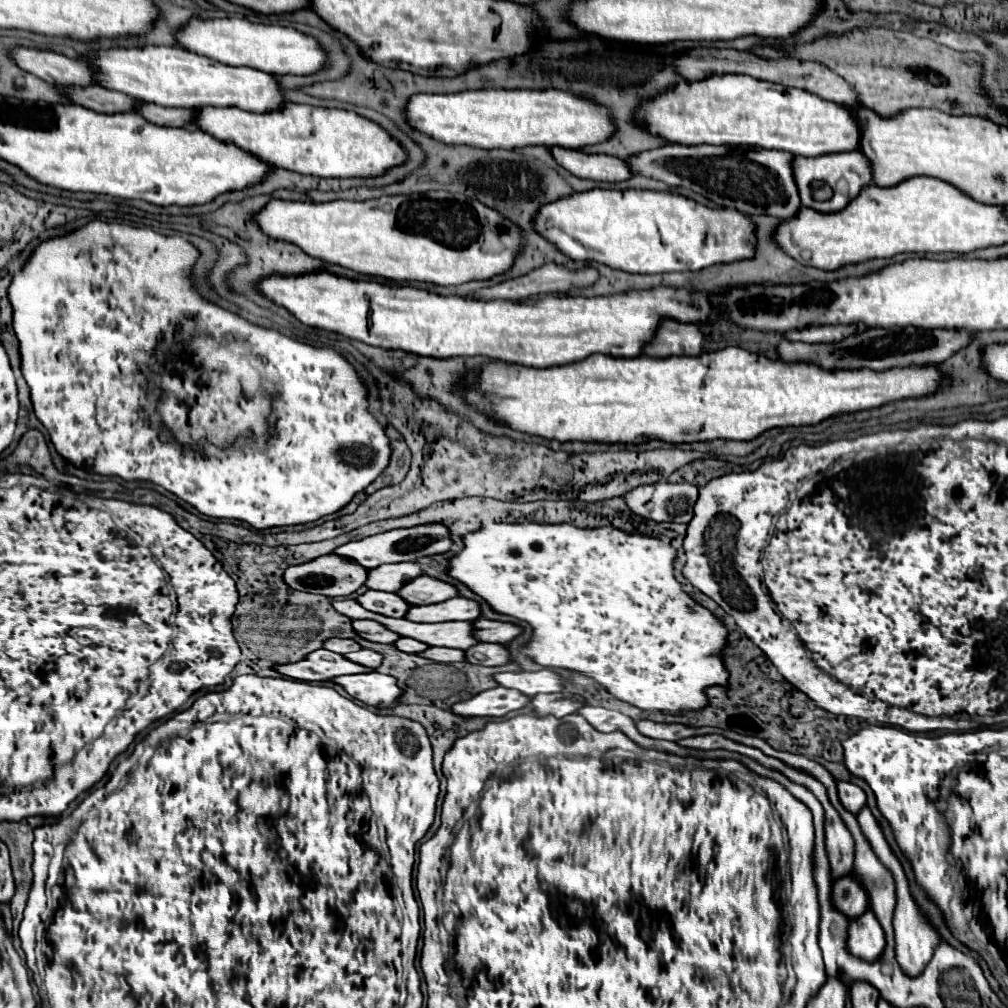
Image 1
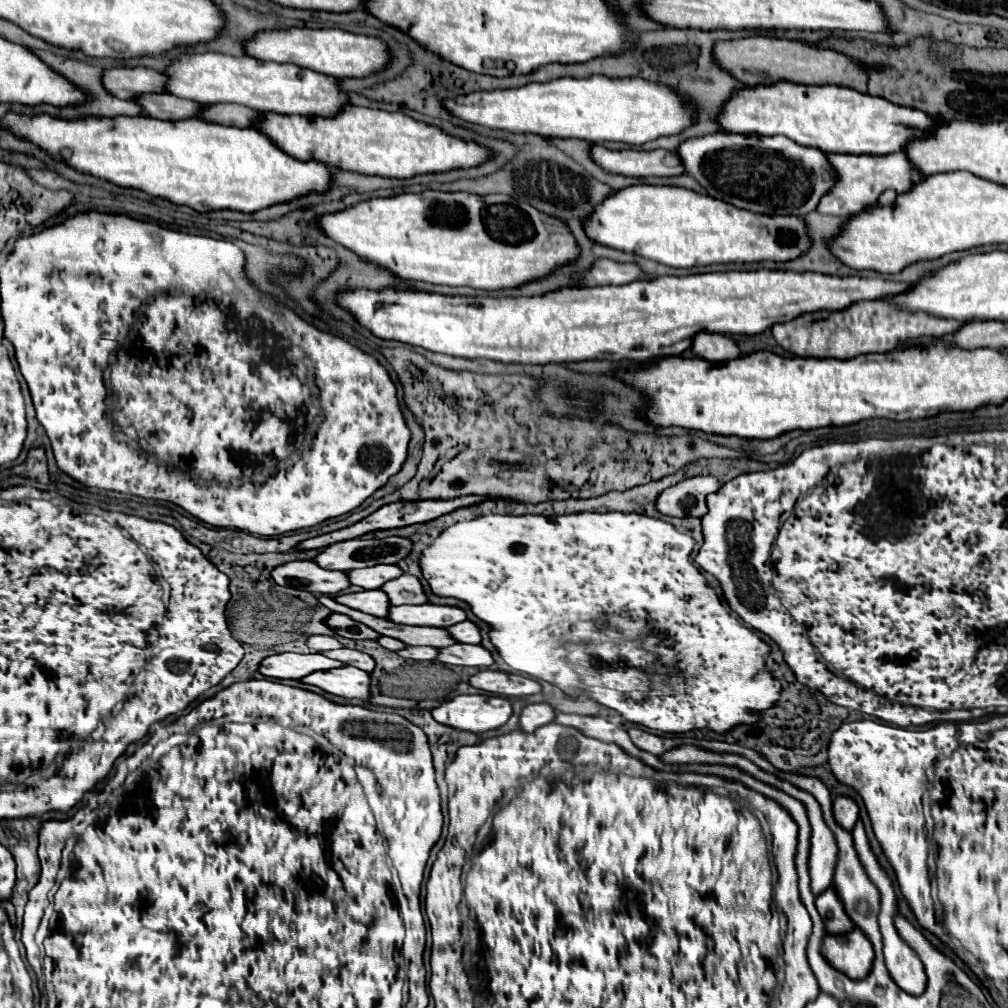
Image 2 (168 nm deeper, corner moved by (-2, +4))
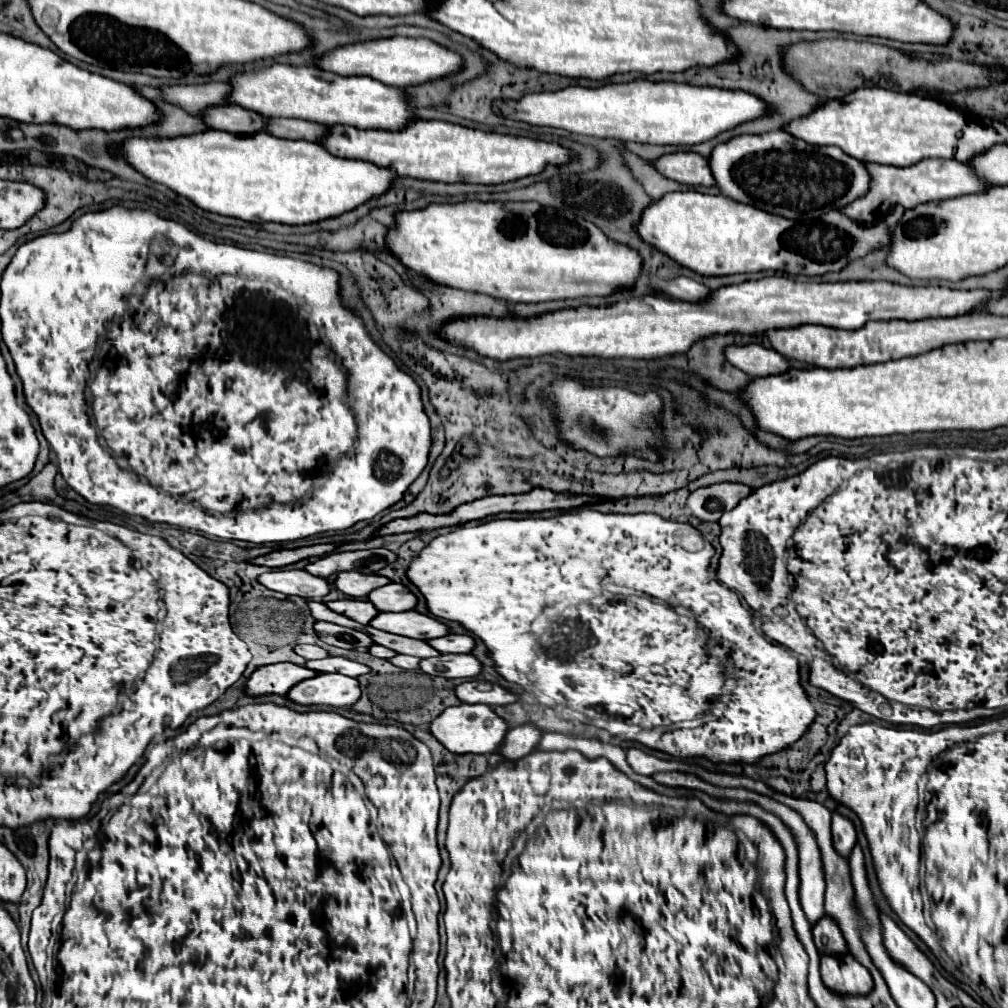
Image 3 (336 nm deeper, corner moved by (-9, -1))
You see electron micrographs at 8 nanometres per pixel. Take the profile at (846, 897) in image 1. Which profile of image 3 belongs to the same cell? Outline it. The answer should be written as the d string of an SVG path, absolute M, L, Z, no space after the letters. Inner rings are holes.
M823 916L815 926L813 926L813 938L817 944L819 954L845 954L847 952L847 942L843 938L843 932L839 926L835 926L833 918Z

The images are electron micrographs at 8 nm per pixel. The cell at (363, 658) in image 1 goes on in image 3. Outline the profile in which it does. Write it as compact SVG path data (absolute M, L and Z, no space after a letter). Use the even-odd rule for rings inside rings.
M327 656L323 660L307 660L305 666L317 670L317 672L339 672L339 674L345 674L345 676L363 676L363 674L369 674L371 668L365 666L365 664L359 664L355 660L347 660L347 658L341 658L341 656Z

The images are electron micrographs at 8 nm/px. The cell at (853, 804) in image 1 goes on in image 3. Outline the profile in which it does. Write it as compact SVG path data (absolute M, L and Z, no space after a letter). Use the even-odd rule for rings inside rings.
M833 812L831 832L833 832L833 846L837 848L837 852L843 854L843 856L849 856L853 846L855 846L855 842L857 842L853 822L849 818L841 816L839 812Z

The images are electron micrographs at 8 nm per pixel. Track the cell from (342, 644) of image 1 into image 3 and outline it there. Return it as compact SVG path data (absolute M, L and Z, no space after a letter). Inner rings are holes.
M297 644L295 646L295 652L307 660L313 660L313 658L325 658L329 656L327 650L323 650L321 646L315 646L315 644Z

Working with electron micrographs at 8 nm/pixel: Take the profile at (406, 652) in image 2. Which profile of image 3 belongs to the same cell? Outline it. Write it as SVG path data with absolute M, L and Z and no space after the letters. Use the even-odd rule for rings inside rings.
M397 654L397 656L395 656L395 658L391 658L389 662L393 662L395 666L399 666L399 668L403 668L403 670L417 670L417 668L419 668L421 658L405 656L405 654Z

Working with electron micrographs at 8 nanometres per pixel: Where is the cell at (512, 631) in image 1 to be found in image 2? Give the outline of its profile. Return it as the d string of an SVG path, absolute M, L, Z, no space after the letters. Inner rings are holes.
M462 621L458 625L448 627L446 631L456 643L480 643L480 631L472 621Z

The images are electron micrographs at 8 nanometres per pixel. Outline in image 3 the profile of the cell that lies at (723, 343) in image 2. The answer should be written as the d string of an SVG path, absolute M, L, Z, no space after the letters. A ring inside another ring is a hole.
M761 344L727 346L727 348L723 348L723 354L729 364L743 370L751 378L783 374L789 368L787 360L779 352L775 352L771 348L763 348Z

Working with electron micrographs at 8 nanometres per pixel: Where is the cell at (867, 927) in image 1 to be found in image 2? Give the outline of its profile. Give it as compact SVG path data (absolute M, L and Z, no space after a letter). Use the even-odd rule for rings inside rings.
M858 929L846 937L824 937L822 957L850 979L864 979L874 961L872 945Z

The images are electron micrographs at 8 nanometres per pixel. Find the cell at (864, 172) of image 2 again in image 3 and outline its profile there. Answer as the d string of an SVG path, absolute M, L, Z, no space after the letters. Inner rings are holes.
M927 158L927 162L917 162L915 166L897 168L897 166L881 166L881 164L865 164L867 170L871 170L871 190L857 202L851 202L851 206L843 206L839 210L841 214L847 214L847 218L863 224L877 222L881 216L881 200L883 200L883 212L889 212L895 204L901 204L903 208L915 208L917 204L931 202L931 200L947 200L957 198L965 194L975 194L985 188L989 188L987 182L979 180L967 164L961 162L947 162L947 160L933 160Z

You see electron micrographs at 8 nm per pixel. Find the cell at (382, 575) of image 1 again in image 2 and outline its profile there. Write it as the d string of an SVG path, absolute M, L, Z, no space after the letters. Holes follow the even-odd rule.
M374 565L368 569L346 571L350 585L358 585L362 589L380 589L386 581L400 577L402 571L396 565Z

